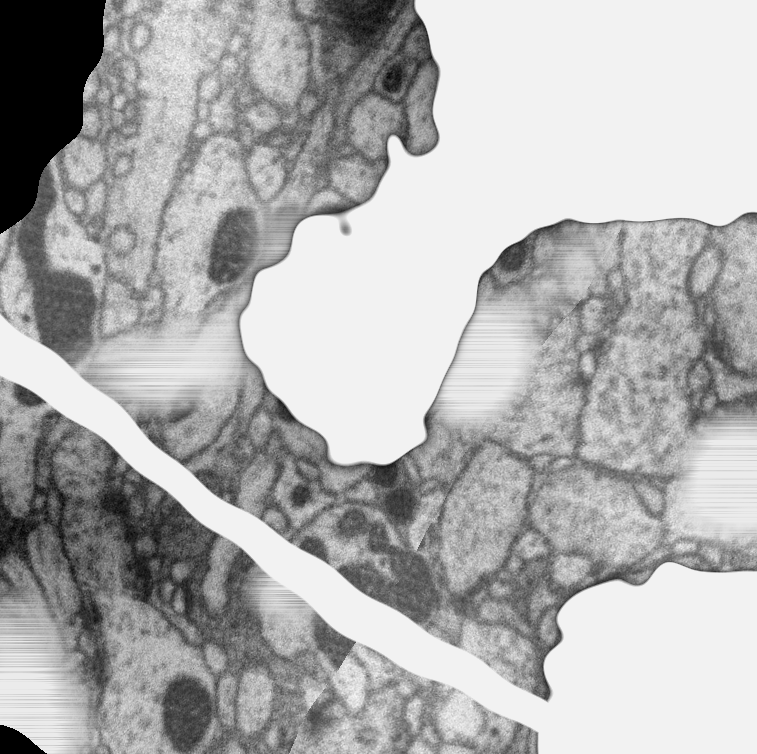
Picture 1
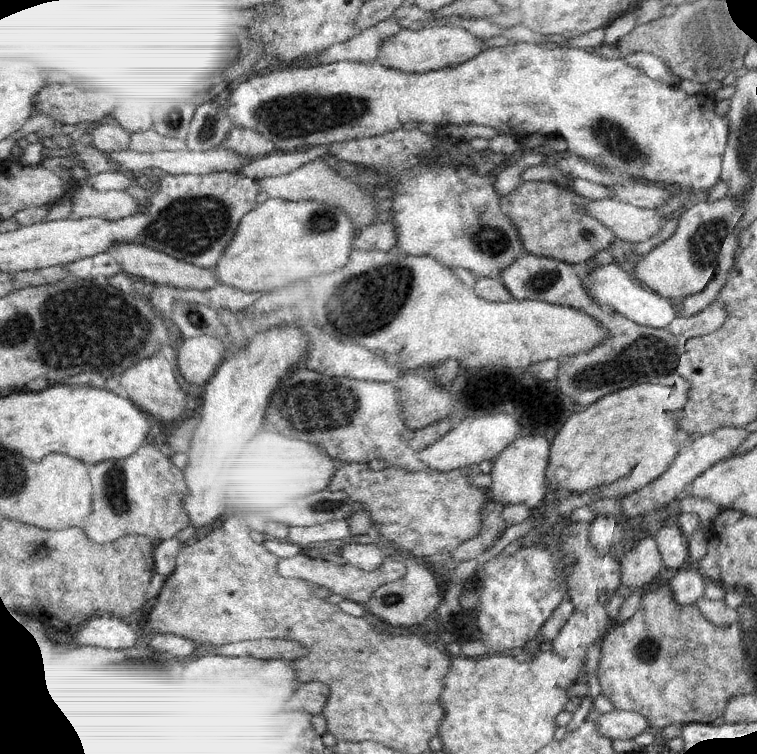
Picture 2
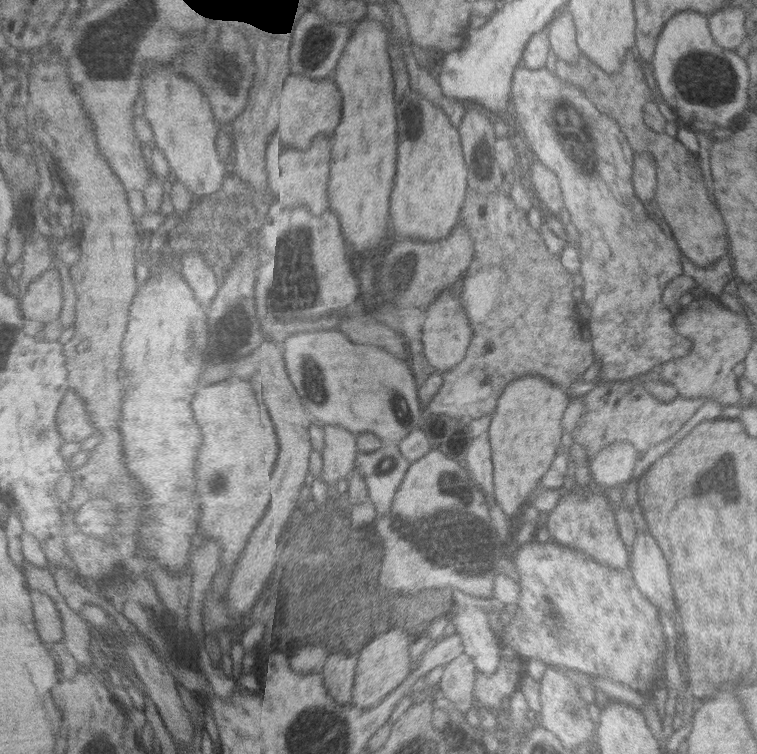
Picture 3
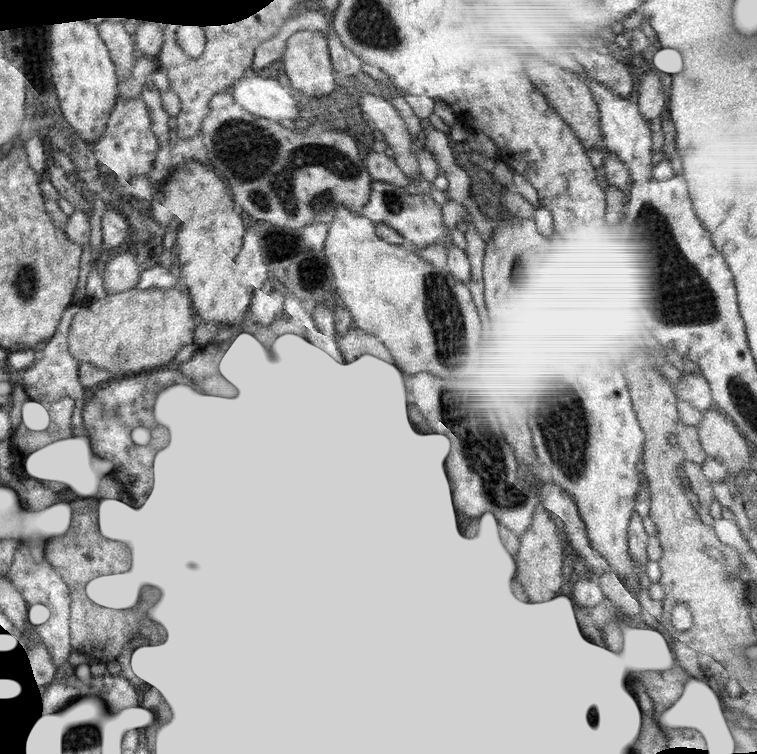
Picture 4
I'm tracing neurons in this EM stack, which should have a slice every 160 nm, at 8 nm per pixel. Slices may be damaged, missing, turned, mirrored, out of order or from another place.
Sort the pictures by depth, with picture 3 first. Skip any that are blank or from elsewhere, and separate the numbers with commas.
3, 1, 4, 2

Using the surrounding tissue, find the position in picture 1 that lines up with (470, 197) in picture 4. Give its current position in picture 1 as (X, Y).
(205, 472)

